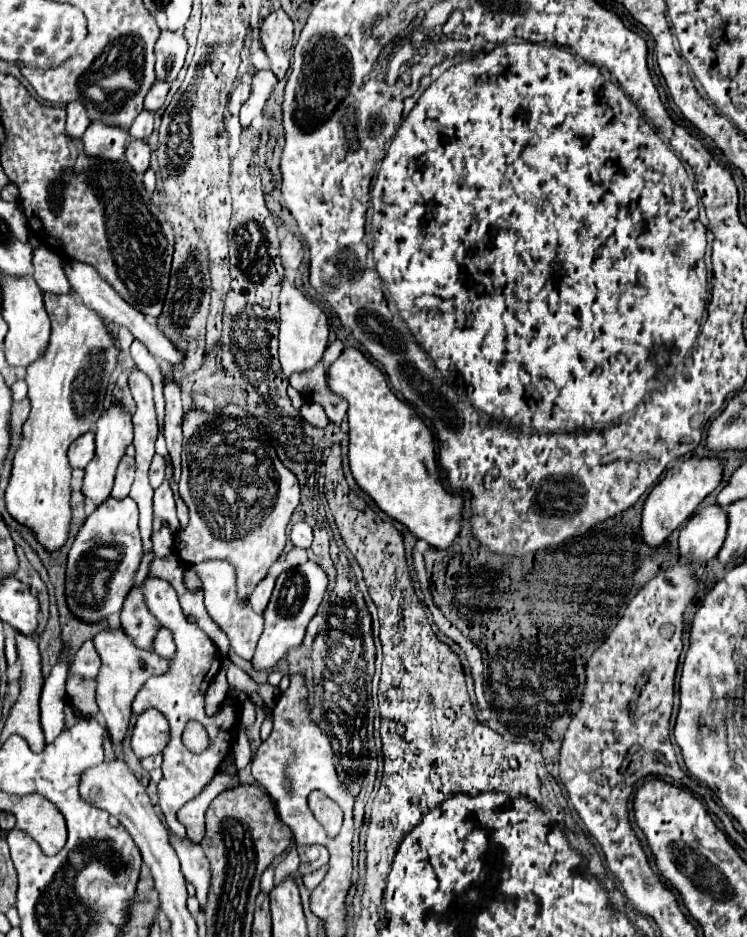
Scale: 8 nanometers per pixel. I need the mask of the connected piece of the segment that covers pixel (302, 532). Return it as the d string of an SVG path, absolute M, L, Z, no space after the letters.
M298 522L292 526L290 540L298 548L308 548L312 544L312 528L306 522Z

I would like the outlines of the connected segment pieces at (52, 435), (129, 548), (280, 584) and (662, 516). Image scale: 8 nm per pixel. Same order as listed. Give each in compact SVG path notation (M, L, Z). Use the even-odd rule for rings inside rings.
M44 294L44 306L52 324L50 340L46 346L46 352L34 360L28 366L26 384L28 384L28 398L30 398L30 416L22 426L22 442L16 448L14 462L12 462L12 474L6 488L6 510L12 514L12 518L28 526L36 540L46 548L46 552L60 550L70 532L70 464L68 464L68 446L82 434L86 434L96 420L104 414L104 398L108 390L108 380L112 370L116 368L116 356L118 350L114 346L112 336L108 334L106 324L102 318L86 308L82 300L78 300L74 294L68 296L56 296L56 294Z
M108 498L80 528L66 568L66 604L72 616L88 624L102 622L122 610L126 594L134 586L134 574L142 560L142 538L138 530L138 508L132 498ZM92 594L92 596L88 596Z
M306 562L304 566L292 568L278 576L276 588L268 602L268 608L262 614L264 616L264 632L258 640L258 646L256 646L256 652L252 658L254 670L260 672L260 670L274 668L288 650L298 648L298 644L302 644L306 626L312 620L312 616L316 614L316 610L324 598L326 584L328 584L328 578L326 578L324 570L314 562Z
M684 458L674 468L666 472L666 476L652 488L652 492L646 498L644 510L642 510L642 534L648 546L656 548L660 546L672 530L676 530L680 524L684 524L698 504L720 484L724 472L724 462L718 458Z

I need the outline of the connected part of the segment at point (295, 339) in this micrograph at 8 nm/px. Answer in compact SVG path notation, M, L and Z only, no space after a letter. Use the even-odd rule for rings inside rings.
M288 276L282 278L282 290L280 290L280 364L286 376L290 376L292 372L302 372L308 370L312 366L316 366L316 362L322 360L322 354L326 350L328 344L328 322L326 322L326 314L322 312L322 308L312 302L310 298L306 298L294 284L294 280L290 280Z

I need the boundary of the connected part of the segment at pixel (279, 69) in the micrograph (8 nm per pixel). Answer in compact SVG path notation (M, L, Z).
M280 10L272 12L260 30L262 46L272 62L272 72L278 80L282 80L288 72L290 58L292 58L292 20L288 14Z

